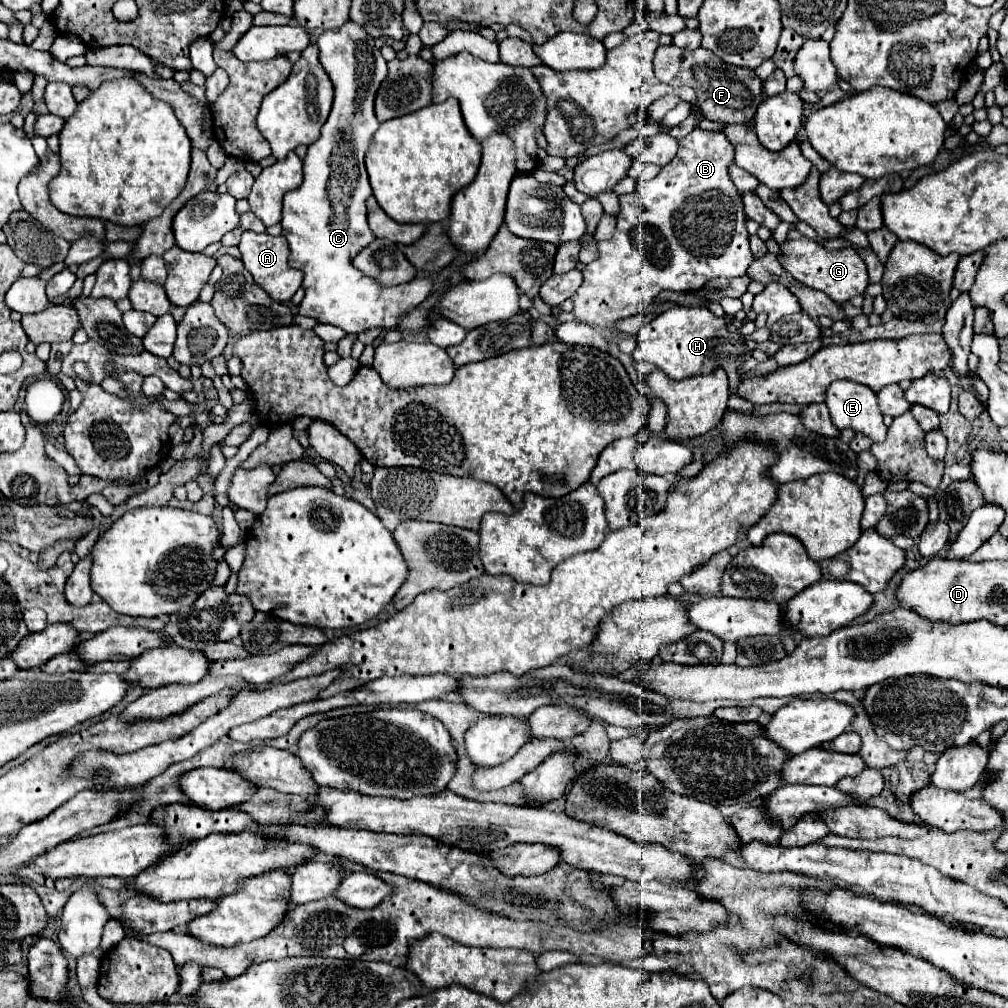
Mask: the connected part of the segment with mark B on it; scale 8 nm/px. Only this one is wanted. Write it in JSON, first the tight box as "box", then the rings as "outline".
{"box":[574,129,754,329],"outline":[[[694,129],[688,137],[678,141],[678,155],[662,167],[660,175],[650,179],[650,181],[636,181],[636,189],[630,195],[622,195],[620,197],[620,215],[618,215],[618,225],[614,231],[614,237],[608,241],[598,241],[598,257],[588,263],[584,267],[584,283],[580,285],[580,289],[574,293],[574,315],[576,319],[582,319],[590,325],[598,325],[598,327],[606,327],[610,329],[610,325],[618,319],[624,317],[632,317],[636,313],[640,313],[644,307],[648,307],[652,303],[652,299],[660,293],[660,291],[698,291],[702,289],[710,279],[716,277],[740,277],[746,275],[750,261],[754,261],[750,245],[748,245],[748,231],[746,231],[746,213],[742,209],[742,199],[740,193],[734,189],[734,183],[728,179],[728,163],[734,159],[734,145],[726,139],[724,133],[716,133],[716,131],[704,131],[704,129]]]}

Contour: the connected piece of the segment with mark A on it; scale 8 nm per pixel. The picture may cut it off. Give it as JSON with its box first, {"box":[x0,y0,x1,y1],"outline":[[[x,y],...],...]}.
{"box":[238,231,304,303],"outline":[[[244,231],[242,233],[242,239],[240,239],[240,245],[238,245],[240,253],[242,253],[242,263],[244,267],[252,273],[254,281],[276,301],[284,303],[284,301],[290,301],[292,295],[298,291],[298,287],[302,285],[302,279],[304,279],[304,273],[300,269],[292,269],[288,265],[288,243],[286,243],[286,237],[278,235],[278,237],[272,237],[268,233],[254,233],[254,231]]]}

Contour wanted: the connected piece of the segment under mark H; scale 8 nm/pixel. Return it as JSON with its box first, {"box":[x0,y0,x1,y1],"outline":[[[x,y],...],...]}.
{"box":[634,307,752,389],"outline":[[[674,307],[674,309],[660,313],[654,321],[650,321],[640,331],[638,349],[634,353],[634,359],[648,361],[648,363],[656,365],[658,369],[662,369],[672,379],[686,379],[686,377],[700,375],[700,373],[712,373],[716,367],[722,367],[728,373],[732,389],[738,389],[738,385],[740,385],[738,371],[750,357],[752,357],[752,351],[748,349],[746,339],[742,335],[738,335],[736,331],[728,331],[724,319],[712,315],[706,307]]]}

